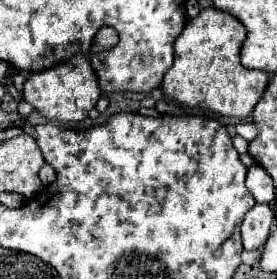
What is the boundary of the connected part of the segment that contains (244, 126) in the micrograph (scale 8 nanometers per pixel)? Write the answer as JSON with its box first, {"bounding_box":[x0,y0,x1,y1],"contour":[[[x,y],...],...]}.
{"bounding_box":[235,122,257,140],"contour":[[[239,122],[239,124],[235,126],[235,130],[237,130],[237,134],[243,136],[245,140],[253,140],[253,138],[257,136],[257,128],[255,128],[253,122]]]}

